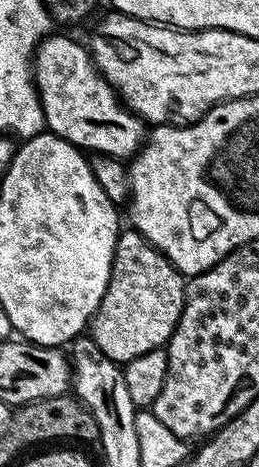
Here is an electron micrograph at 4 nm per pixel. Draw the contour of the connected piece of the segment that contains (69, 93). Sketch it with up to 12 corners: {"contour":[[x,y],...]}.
{"contour":[[50,33],[33,82],[46,128],[132,160],[146,124],[86,44]]}

